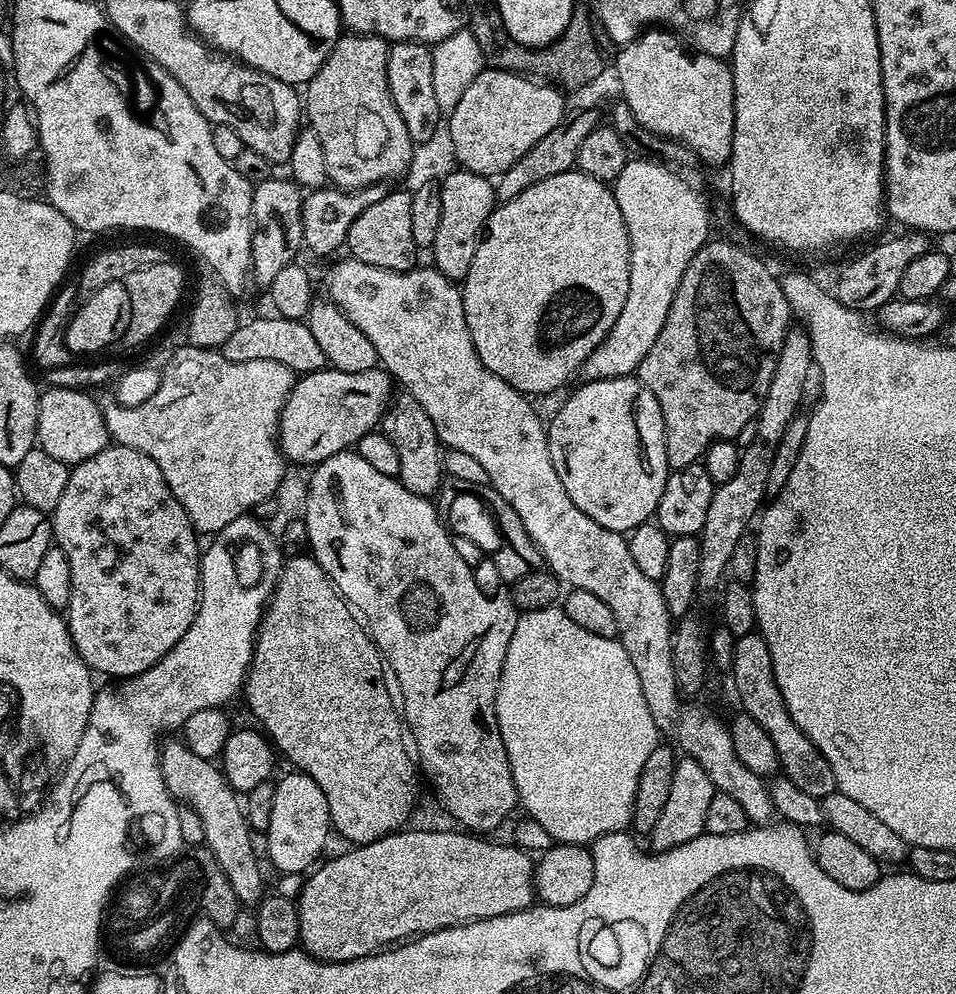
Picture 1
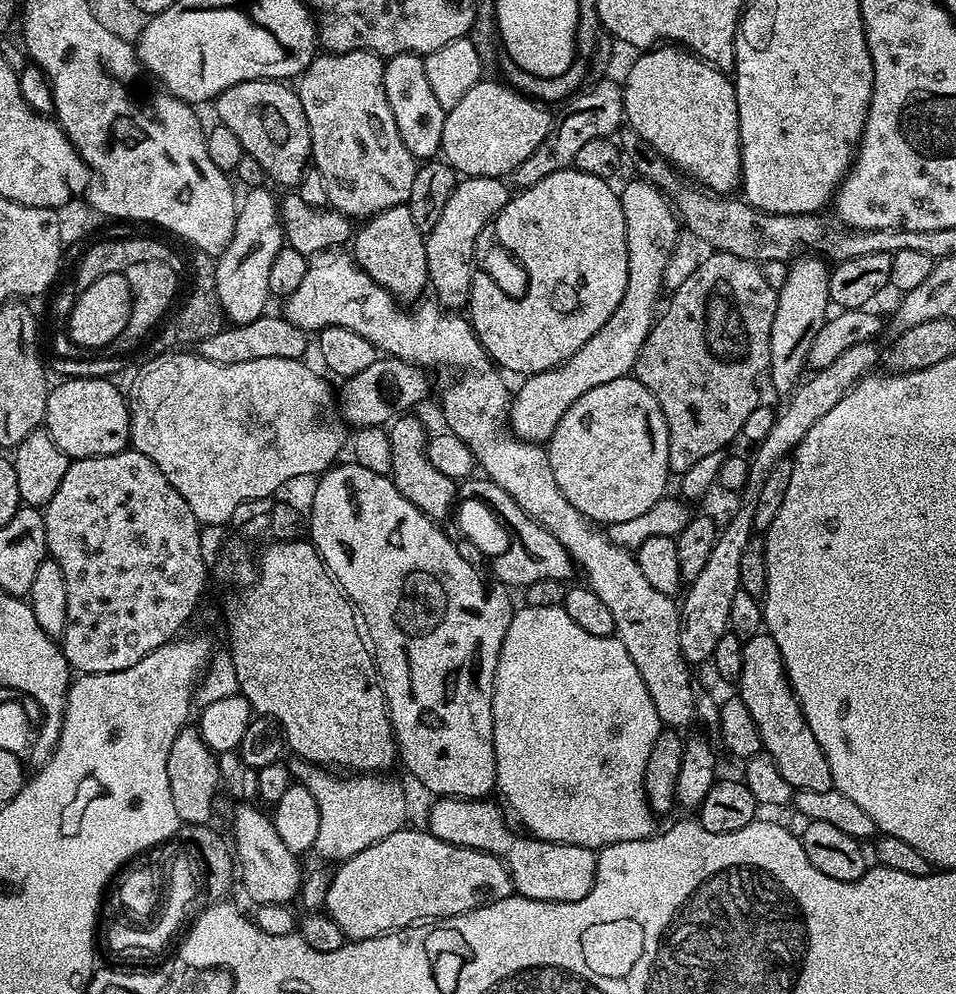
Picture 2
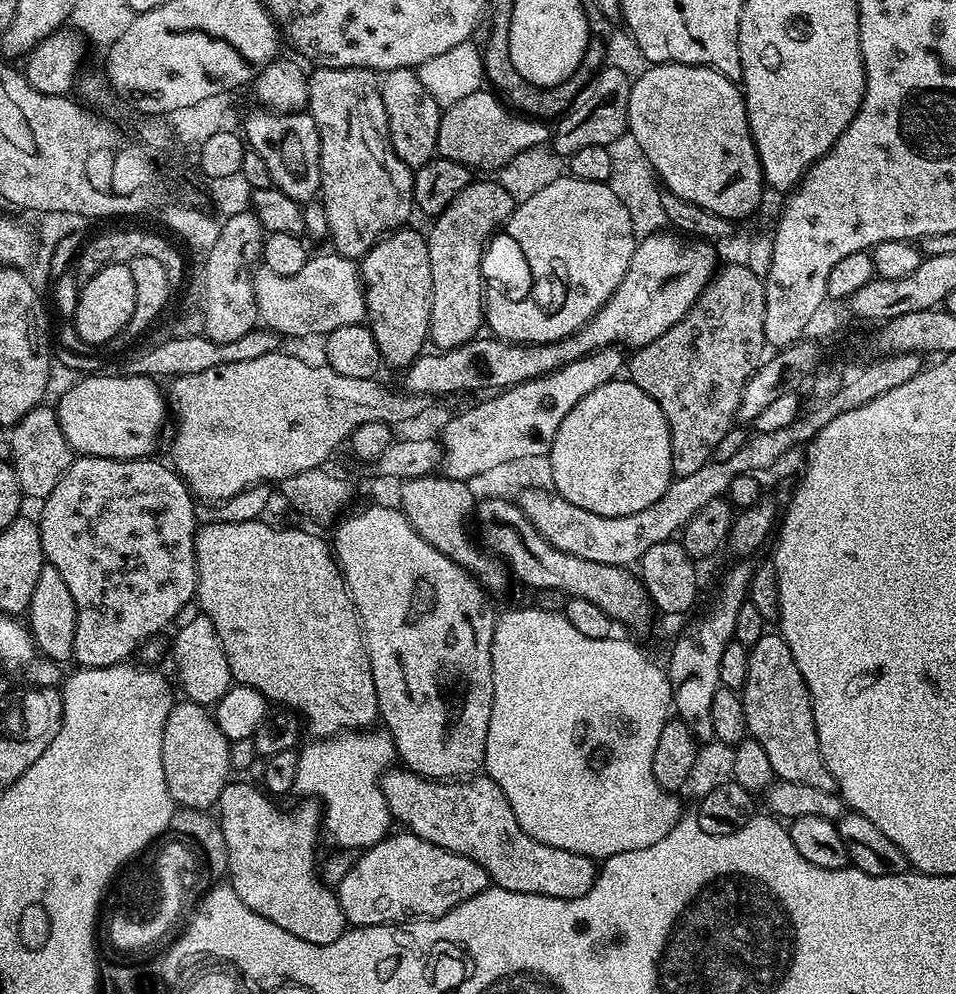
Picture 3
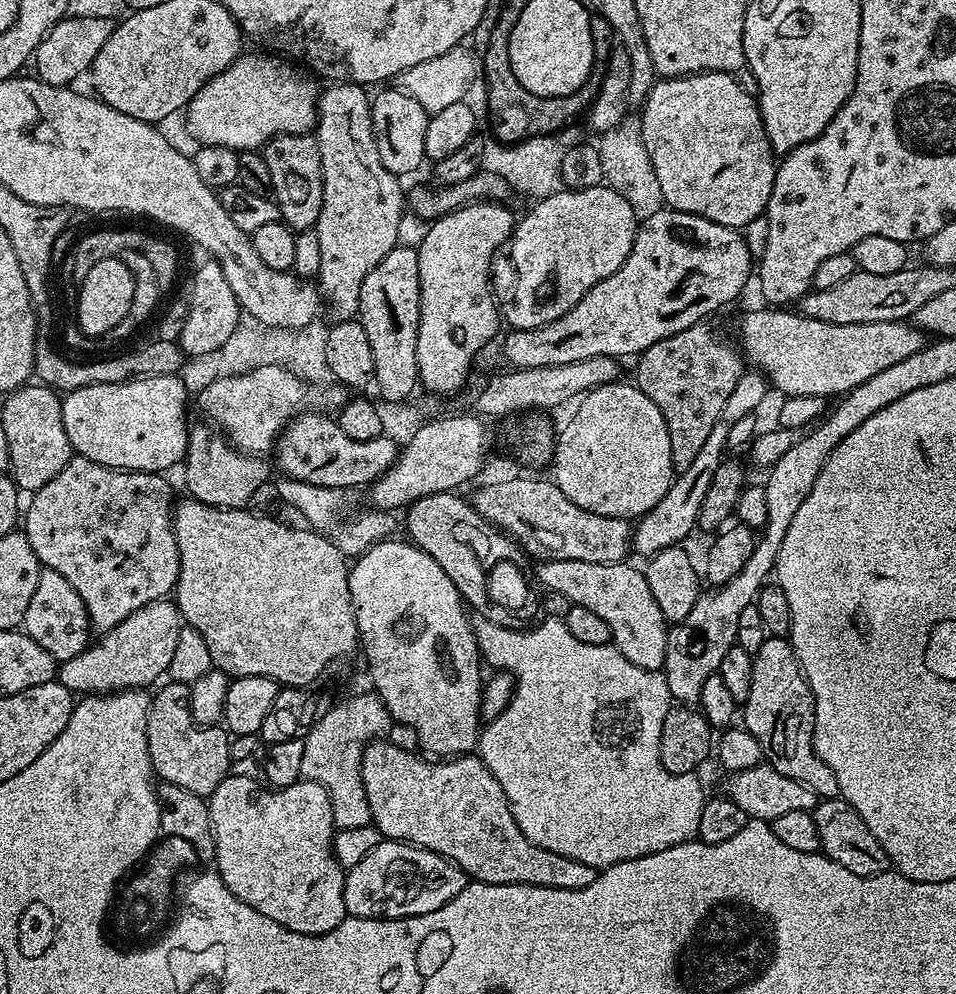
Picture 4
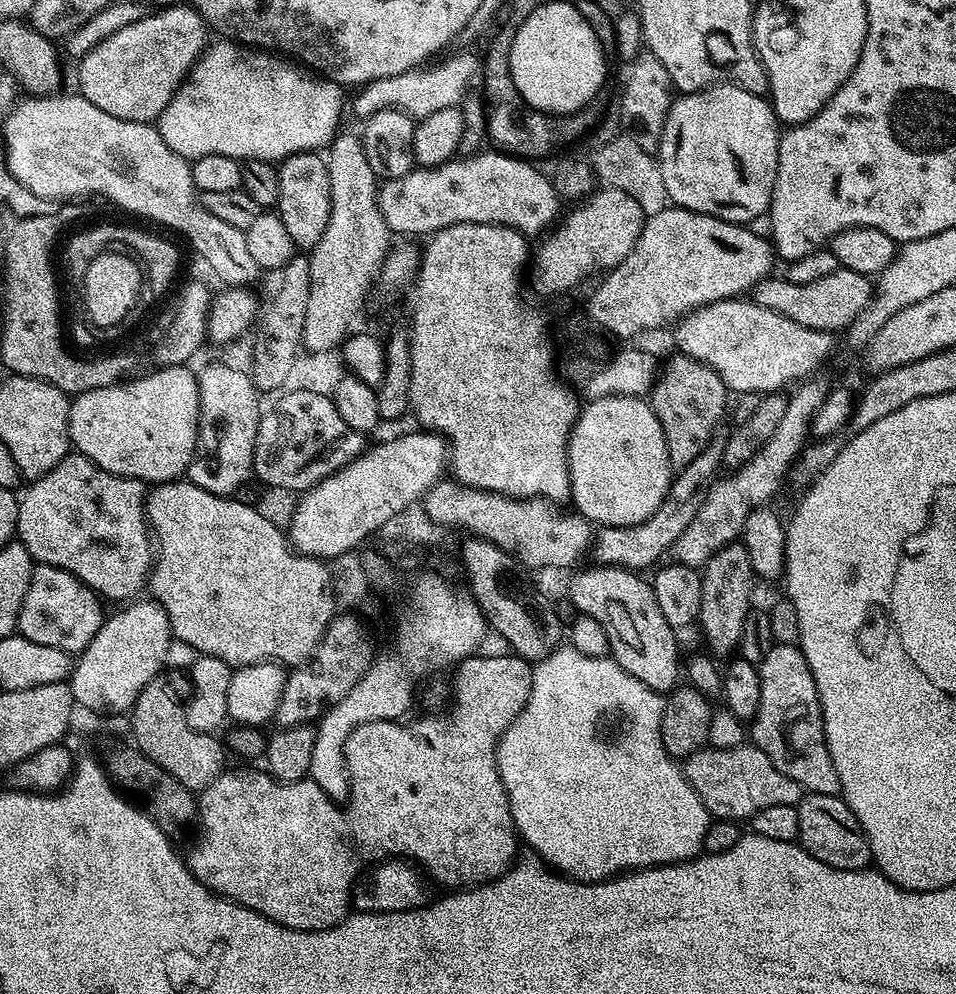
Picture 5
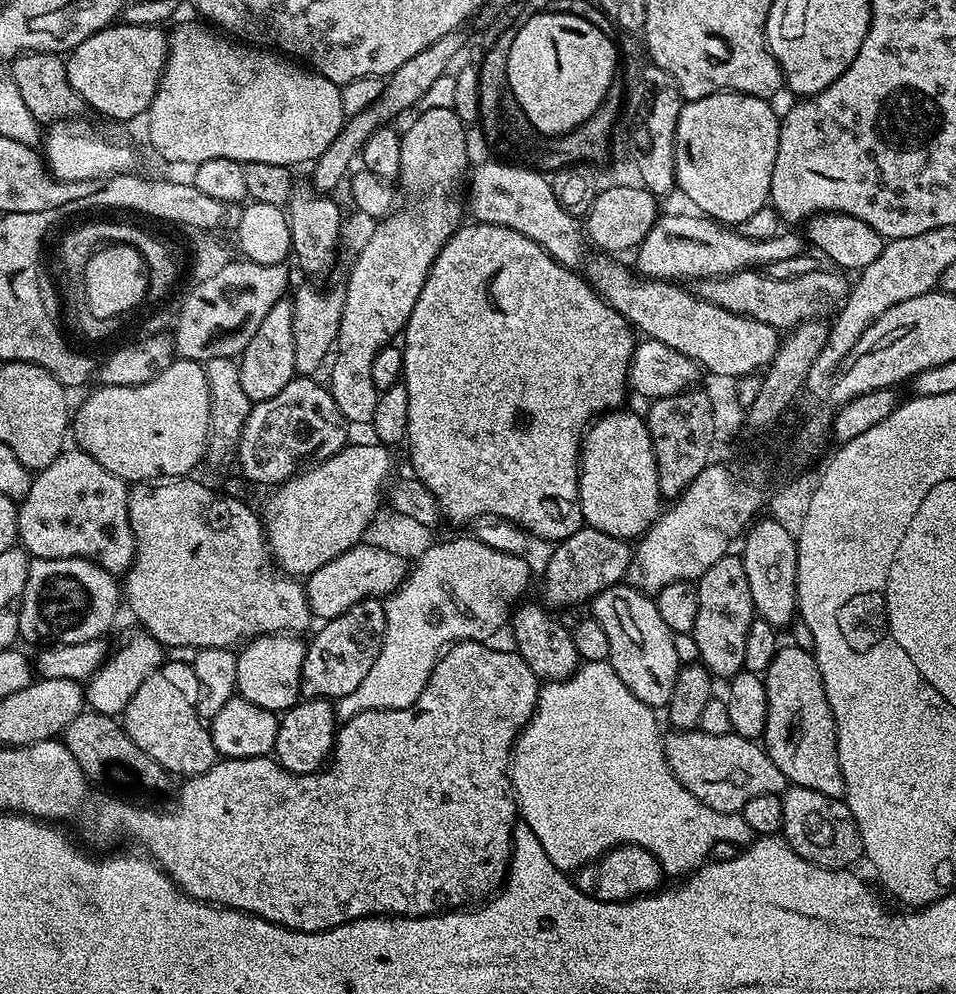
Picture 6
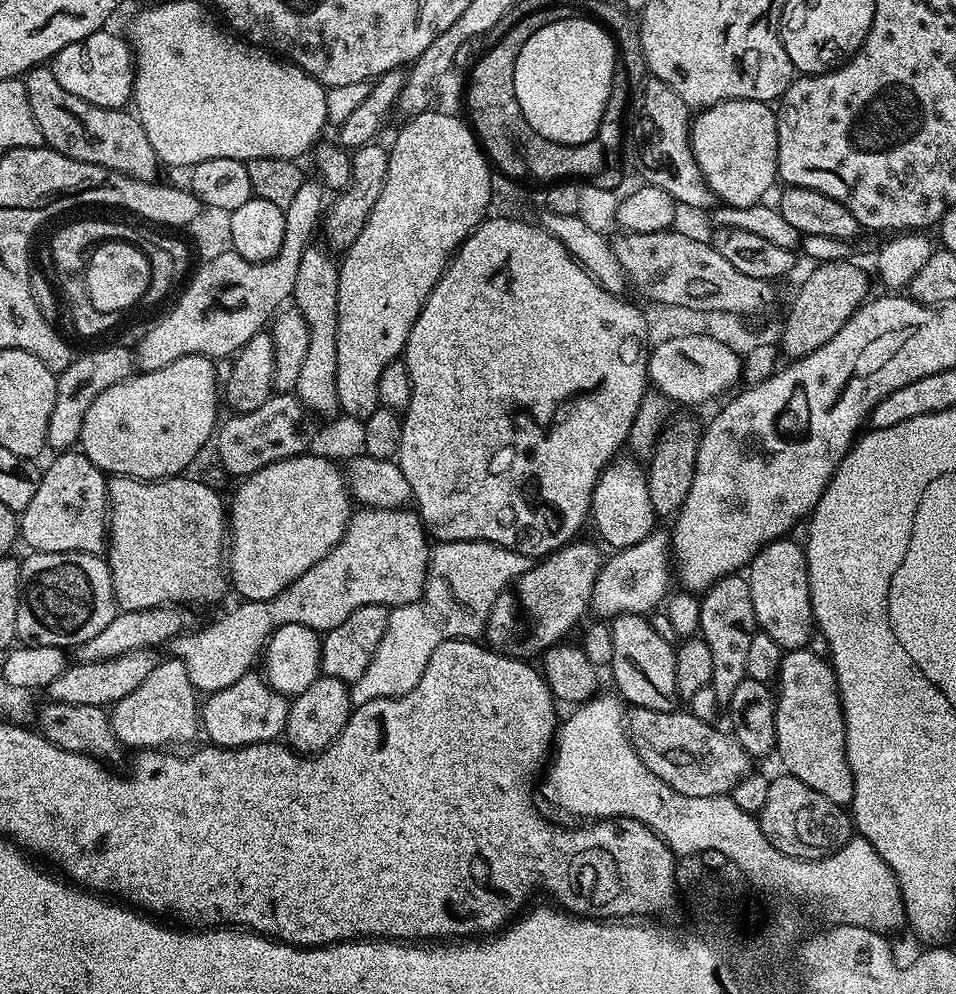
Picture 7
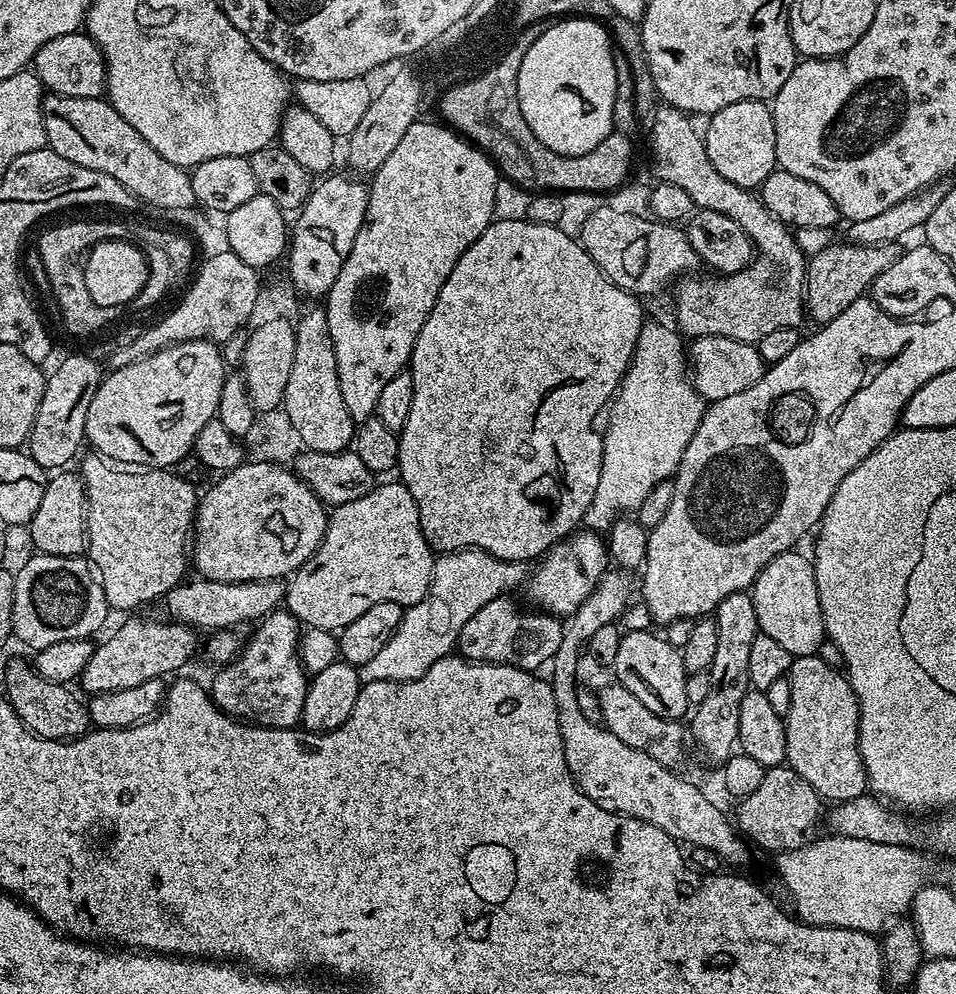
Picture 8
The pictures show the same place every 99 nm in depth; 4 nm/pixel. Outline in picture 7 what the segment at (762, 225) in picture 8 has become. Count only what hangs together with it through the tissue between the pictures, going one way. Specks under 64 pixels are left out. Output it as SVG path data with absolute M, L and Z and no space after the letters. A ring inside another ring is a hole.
M648 74L642 83L633 87L626 109L626 122L634 130L633 137L639 154L639 175L643 183L658 186L658 190L666 190L670 198L679 204L692 204L694 207L711 209L714 197L710 186L704 180L702 170L698 170L698 162L692 149L692 129L690 127L690 109L666 82Z

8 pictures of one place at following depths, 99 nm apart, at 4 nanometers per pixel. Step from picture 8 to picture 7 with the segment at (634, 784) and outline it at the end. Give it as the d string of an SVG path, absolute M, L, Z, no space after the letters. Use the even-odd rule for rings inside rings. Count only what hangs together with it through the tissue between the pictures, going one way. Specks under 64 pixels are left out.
M654 530L634 546L621 548L603 561L589 607L601 612L603 619L611 619L626 613L643 615L657 609L669 595L668 579L673 579L670 567L670 536L667 531Z

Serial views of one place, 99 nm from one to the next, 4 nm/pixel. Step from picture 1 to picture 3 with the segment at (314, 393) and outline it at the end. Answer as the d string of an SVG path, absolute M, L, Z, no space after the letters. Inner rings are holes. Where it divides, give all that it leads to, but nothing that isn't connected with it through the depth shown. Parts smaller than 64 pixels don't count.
M668 230L645 236L637 243L630 266L622 282L618 282L618 290L614 290L598 314L587 320L573 336L553 344L512 344L509 340L497 340L484 334L456 348L428 350L409 368L403 369L403 391L429 398L450 396L454 392L488 394L550 374L554 369L589 356L599 348L623 346L635 350L646 346L654 342L654 338L662 338L662 334L677 324L704 293L704 287L718 268L712 248L711 243L689 242Z

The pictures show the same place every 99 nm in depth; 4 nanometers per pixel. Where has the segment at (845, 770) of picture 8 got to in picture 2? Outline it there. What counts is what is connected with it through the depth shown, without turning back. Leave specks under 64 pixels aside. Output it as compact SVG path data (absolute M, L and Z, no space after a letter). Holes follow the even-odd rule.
M762 630L743 641L743 645L738 695L742 702L746 702L746 710L750 710L754 723L758 725L758 734L764 743L763 751L774 758L774 766L778 766L782 778L786 778L794 790L830 790L833 788L832 775L826 754L822 746L818 746L818 738L814 738L814 730L810 730L796 701L778 642L774 642L774 638Z

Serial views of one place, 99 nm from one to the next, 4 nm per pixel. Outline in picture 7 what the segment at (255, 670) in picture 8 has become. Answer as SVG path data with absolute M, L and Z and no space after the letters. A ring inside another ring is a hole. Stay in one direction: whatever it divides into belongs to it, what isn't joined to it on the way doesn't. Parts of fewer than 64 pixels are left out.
M249 671L244 677L231 683L226 689L211 693L203 701L200 708L200 722L203 735L208 735L213 745L218 748L241 748L247 744L271 744L279 741L284 735L286 718L288 717L289 697L282 695L281 692L275 692L264 679L263 675L255 671Z

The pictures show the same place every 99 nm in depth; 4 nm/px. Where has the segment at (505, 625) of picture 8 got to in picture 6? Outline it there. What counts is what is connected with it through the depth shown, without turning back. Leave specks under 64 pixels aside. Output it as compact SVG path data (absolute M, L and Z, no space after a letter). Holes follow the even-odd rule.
M581 526L577 532L570 534L570 538L559 541L553 548L556 549L548 560L548 585L544 588L544 596L556 607L556 610L587 605L602 590L621 583L627 575L633 556L629 541L620 540L617 536L587 526Z

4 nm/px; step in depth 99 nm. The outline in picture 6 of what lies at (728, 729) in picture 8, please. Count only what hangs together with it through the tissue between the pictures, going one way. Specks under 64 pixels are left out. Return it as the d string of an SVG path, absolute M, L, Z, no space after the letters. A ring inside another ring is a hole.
M729 554L718 558L696 584L698 590L698 619L691 634L698 642L699 663L713 677L731 678L744 671L746 658L746 630L750 630L756 616L756 607L750 598L750 582L746 578L746 566L739 555Z

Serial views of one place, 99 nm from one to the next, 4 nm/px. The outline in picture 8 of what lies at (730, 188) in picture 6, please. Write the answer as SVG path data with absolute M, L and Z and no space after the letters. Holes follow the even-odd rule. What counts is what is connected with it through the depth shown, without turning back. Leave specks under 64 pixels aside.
M743 100L742 102L734 102L730 106L720 108L717 112L711 113L707 120L708 129L705 127L702 132L706 154L708 155L708 160L714 162L714 170L718 170L718 174L722 174L722 178L734 182L734 186L739 188L756 190L759 189L771 172L777 171L774 118L772 117L771 107L765 101Z

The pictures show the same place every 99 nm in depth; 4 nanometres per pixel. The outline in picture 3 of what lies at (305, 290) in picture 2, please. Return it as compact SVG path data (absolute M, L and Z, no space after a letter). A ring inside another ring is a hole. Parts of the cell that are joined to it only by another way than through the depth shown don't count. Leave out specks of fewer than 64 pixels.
M328 250L325 256L313 255L298 270L298 274L279 276L274 270L263 266L252 272L252 290L258 306L258 320L265 329L271 330L281 337L291 338L302 334L318 334L325 337L328 333L338 330L342 326L364 324L366 313L364 310L364 285L360 282L357 265L347 260L345 256Z

